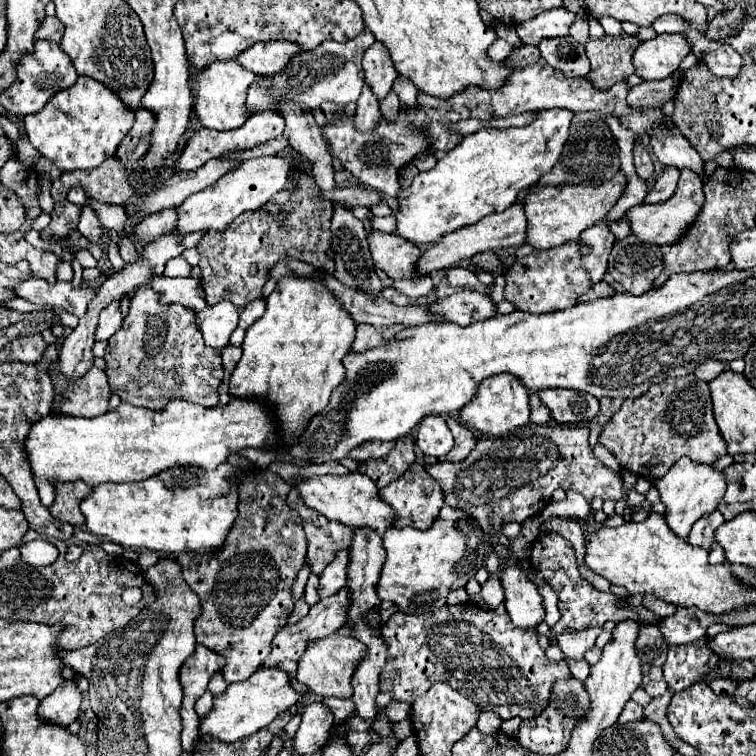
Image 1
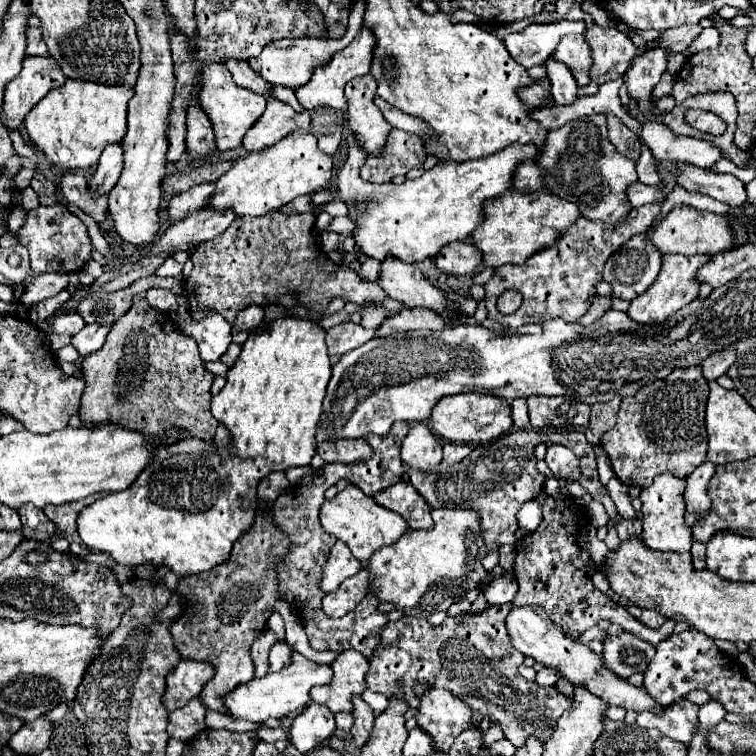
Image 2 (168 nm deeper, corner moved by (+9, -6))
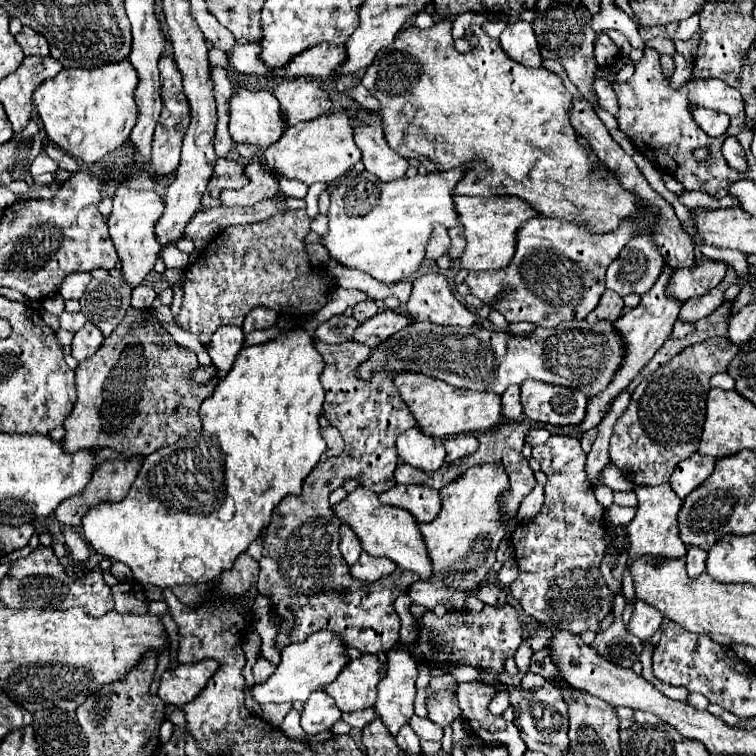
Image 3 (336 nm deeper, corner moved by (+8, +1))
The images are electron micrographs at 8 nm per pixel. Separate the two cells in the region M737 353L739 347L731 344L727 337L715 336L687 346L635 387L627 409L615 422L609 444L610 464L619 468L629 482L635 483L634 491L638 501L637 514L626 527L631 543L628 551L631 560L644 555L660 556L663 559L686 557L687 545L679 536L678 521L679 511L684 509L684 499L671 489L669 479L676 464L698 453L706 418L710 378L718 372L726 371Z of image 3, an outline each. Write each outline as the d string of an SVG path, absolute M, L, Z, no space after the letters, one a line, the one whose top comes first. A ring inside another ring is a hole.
M711 337L687 346L651 376L647 376L635 387L627 409L615 422L609 444L610 464L614 464L629 482L638 486L657 486L669 482L676 464L698 453L706 418L710 378L718 372L726 371L737 353L739 347L731 344L727 337Z
M665 482L657 486L635 485L638 506L634 518L626 527L630 538L629 557L637 559L638 556L652 555L664 558L686 557L687 545L679 536L679 511L684 509L684 499L677 496L671 483Z

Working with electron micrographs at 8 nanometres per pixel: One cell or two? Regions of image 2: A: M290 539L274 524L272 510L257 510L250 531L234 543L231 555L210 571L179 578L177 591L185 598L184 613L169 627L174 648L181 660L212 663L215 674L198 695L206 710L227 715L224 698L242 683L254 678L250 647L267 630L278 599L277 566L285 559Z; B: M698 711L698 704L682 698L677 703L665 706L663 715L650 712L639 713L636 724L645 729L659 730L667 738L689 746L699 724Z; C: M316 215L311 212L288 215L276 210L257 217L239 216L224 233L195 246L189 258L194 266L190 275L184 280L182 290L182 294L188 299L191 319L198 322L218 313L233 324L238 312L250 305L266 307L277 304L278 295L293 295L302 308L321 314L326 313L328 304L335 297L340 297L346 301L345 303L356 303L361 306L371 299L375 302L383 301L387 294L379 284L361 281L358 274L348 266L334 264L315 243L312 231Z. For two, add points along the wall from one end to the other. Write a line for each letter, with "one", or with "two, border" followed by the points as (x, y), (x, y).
A: one
B: one
C: one

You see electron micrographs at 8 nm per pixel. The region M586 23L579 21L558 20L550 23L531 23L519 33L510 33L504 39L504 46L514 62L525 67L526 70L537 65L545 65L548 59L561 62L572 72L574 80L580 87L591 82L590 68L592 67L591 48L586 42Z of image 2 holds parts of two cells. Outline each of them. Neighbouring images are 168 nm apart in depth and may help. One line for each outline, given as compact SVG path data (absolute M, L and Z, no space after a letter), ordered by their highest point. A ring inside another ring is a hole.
M558 20L550 23L531 23L519 33L510 33L504 39L504 46L514 62L526 70L537 65L545 65L553 58L560 38L566 34L587 32L586 23L579 21Z
M566 34L562 36L557 48L555 48L553 59L570 69L574 80L580 87L591 82L589 74L593 60L591 48L586 42L585 35Z

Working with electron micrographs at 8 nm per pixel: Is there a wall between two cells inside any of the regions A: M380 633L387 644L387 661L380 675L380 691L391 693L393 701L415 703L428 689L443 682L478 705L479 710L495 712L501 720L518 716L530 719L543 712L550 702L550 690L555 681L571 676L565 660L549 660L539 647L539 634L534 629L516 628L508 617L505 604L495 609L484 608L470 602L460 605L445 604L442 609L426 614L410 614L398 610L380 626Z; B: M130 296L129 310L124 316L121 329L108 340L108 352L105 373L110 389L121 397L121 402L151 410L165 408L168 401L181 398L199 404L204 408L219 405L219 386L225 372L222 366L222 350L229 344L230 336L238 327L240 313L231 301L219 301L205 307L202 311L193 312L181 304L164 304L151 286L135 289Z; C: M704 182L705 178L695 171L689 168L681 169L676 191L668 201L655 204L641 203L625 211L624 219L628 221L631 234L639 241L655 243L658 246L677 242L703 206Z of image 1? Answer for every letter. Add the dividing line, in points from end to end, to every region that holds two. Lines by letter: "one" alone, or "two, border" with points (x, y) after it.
A: one
B: two, border (196, 312), (195, 322), (202, 339), (208, 345), (222, 349)
C: one

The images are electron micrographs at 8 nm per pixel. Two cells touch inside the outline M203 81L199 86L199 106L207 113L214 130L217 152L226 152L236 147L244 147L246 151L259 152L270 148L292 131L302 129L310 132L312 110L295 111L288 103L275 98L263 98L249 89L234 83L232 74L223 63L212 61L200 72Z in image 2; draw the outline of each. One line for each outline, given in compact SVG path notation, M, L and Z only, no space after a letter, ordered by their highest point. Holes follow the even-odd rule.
M212 61L205 65L200 72L203 81L199 86L199 106L207 113L214 130L215 146L217 152L226 152L242 146L247 131L255 125L256 121L264 114L267 106L267 98L254 94L249 89L234 83L232 74L223 63Z
M267 98L266 111L247 131L242 147L246 151L259 152L270 148L292 131L302 129L310 132L312 110L295 111L288 103Z

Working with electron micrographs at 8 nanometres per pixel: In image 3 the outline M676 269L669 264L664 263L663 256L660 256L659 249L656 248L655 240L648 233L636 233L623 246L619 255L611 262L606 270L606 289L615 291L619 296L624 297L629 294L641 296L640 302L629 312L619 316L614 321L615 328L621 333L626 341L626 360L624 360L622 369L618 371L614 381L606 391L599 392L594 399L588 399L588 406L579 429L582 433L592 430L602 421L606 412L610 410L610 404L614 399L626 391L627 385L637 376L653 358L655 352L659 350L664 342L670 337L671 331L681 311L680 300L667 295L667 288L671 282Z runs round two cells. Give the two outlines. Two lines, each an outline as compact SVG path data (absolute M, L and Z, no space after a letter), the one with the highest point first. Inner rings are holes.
M636 233L606 270L606 289L619 296L643 295L662 272L664 258L648 233Z
M664 263L662 272L659 274L659 277L657 277L651 290L646 292L646 294L640 295L641 300L637 306L631 308L629 312L625 312L625 314L619 316L618 320L614 321L615 328L618 329L618 332L621 333L624 341L626 341L626 360L624 360L622 369L618 371L618 375L615 376L610 387L606 388L606 391L599 392L594 399L588 399L585 419L583 419L583 423L579 425L579 429L582 433L587 430L592 430L592 428L599 425L604 415L606 415L606 412L610 410L610 404L613 403L614 399L618 397L622 391L626 391L627 385L631 383L631 380L641 372L642 368L653 358L655 352L657 352L670 337L674 324L678 320L682 305L680 300L676 300L675 297L667 295L667 288L675 272L675 268Z

